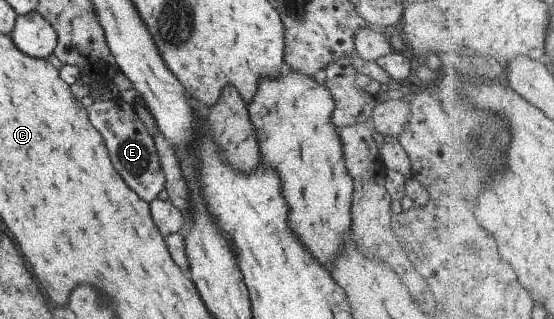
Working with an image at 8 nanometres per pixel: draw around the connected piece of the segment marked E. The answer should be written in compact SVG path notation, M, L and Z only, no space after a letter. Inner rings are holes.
M119 98L110 101L94 99L87 107L87 116L94 129L100 131L103 141L108 147L108 155L112 157L112 165L116 173L126 181L126 185L146 203L150 203L162 191L165 179L155 153L153 139L140 123L132 104L126 104Z

